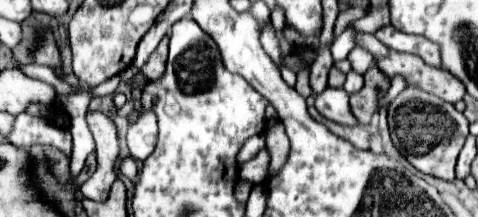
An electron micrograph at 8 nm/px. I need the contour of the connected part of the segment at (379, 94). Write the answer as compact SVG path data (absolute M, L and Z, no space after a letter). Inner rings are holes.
M372 66L364 74L364 88L350 96L352 114L358 118L362 126L370 124L372 114L378 112L378 104L386 96L388 88L390 88L390 78L386 78L384 72L380 72L376 66Z

